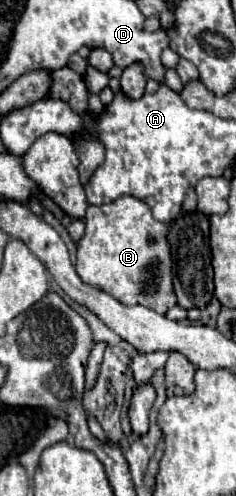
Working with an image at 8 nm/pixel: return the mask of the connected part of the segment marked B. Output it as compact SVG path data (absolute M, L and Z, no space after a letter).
M120 196L114 202L90 206L86 216L86 234L78 242L78 276L96 288L102 288L122 304L142 304L158 314L166 314L176 304L172 288L172 260L166 242L168 226L156 222L146 202L134 196Z

